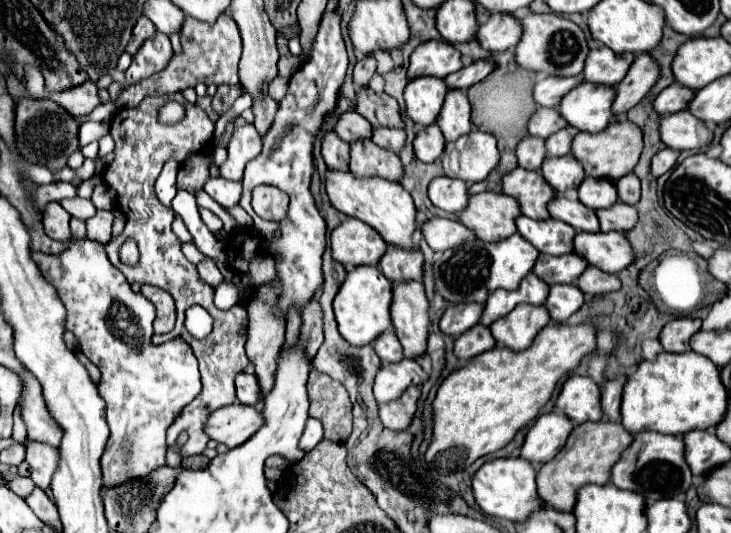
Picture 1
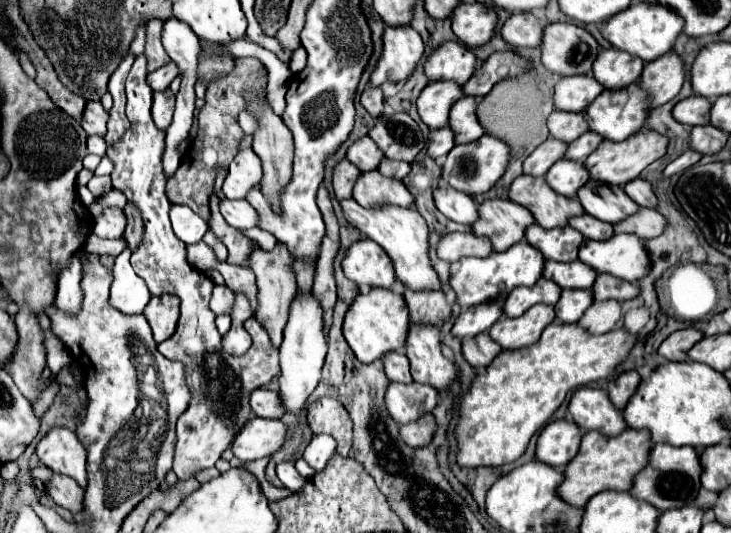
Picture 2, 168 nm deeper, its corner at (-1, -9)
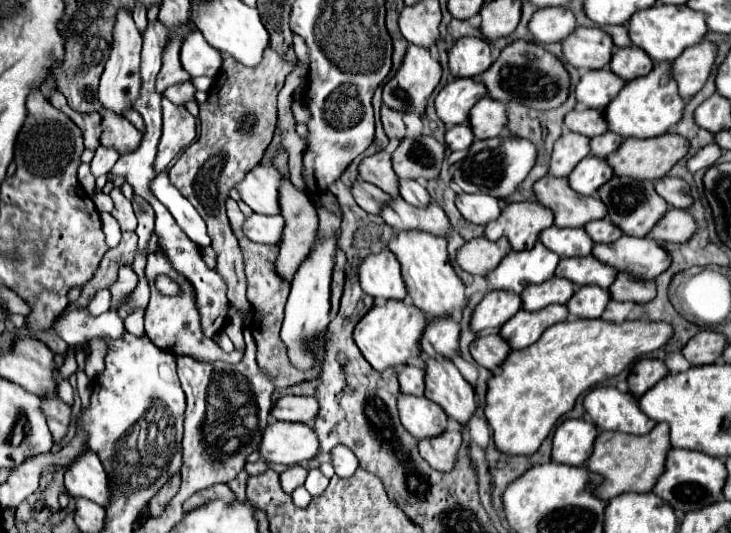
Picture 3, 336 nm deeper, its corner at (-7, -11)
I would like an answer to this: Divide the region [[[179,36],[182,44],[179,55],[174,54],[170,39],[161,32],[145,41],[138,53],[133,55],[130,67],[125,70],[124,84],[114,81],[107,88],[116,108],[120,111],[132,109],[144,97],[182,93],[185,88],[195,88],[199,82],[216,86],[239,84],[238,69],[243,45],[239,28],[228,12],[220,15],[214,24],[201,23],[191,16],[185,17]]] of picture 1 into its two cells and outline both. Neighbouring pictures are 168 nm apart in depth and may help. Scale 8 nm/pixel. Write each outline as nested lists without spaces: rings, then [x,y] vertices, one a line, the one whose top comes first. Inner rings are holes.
[[[229,13],[220,15],[214,24],[201,23],[191,16],[185,17],[181,32],[179,32],[182,52],[171,58],[169,64],[156,75],[149,76],[120,91],[115,102],[120,111],[135,108],[147,96],[170,95],[184,91],[185,88],[195,88],[199,82],[210,85],[239,84],[238,69],[242,56],[243,45],[239,28]]]
[[[157,32],[151,40],[145,41],[138,53],[133,55],[130,67],[125,70],[126,80],[122,85],[118,82],[113,82],[108,89],[111,101],[116,101],[120,91],[130,85],[141,82],[149,76],[156,75],[162,69],[166,68],[172,57],[175,56],[172,51],[170,39]]]

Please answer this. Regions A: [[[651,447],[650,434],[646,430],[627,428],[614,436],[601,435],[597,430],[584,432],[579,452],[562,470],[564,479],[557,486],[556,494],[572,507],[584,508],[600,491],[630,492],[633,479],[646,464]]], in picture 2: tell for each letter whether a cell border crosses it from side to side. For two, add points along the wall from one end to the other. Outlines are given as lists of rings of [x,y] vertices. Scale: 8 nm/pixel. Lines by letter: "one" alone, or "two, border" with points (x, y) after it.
A: one

